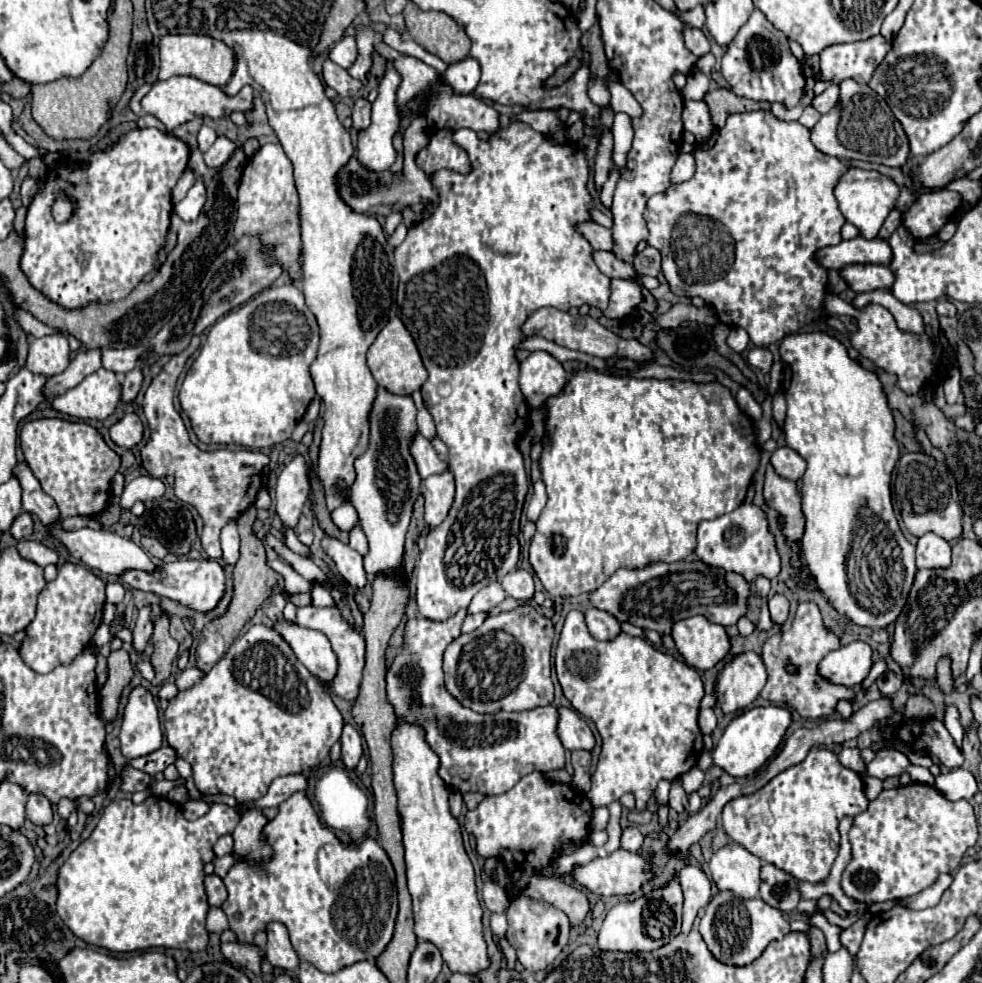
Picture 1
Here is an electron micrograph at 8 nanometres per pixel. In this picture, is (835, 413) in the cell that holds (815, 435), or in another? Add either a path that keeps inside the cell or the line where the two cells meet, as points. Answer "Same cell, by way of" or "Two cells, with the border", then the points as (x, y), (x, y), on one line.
Same cell, by way of (830, 428)

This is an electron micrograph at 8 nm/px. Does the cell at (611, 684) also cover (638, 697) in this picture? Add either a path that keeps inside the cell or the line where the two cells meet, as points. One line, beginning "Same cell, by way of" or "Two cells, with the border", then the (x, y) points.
Same cell, by way of (630, 677)

